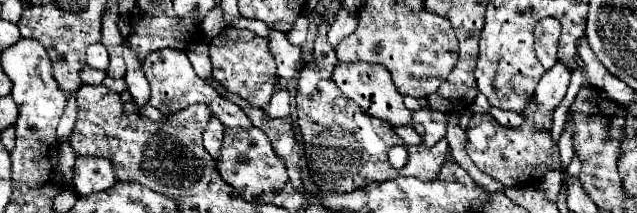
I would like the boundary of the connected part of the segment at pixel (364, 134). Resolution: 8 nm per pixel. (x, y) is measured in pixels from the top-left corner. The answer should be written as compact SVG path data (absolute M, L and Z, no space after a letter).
M322 19L322 23L318 25L318 35L314 39L312 53L304 57L304 67L300 69L296 85L298 127L304 139L304 155L308 159L312 181L324 193L350 193L356 189L364 189L370 183L384 183L402 175L412 175L420 181L438 179L442 165L446 161L452 161L452 153L446 139L442 139L434 147L426 147L423 144L408 146L408 163L402 169L394 169L388 163L390 147L404 145L404 141L392 131L386 121L364 113L332 81L330 67L336 67L338 61L332 45L326 41L330 23L332 21Z

